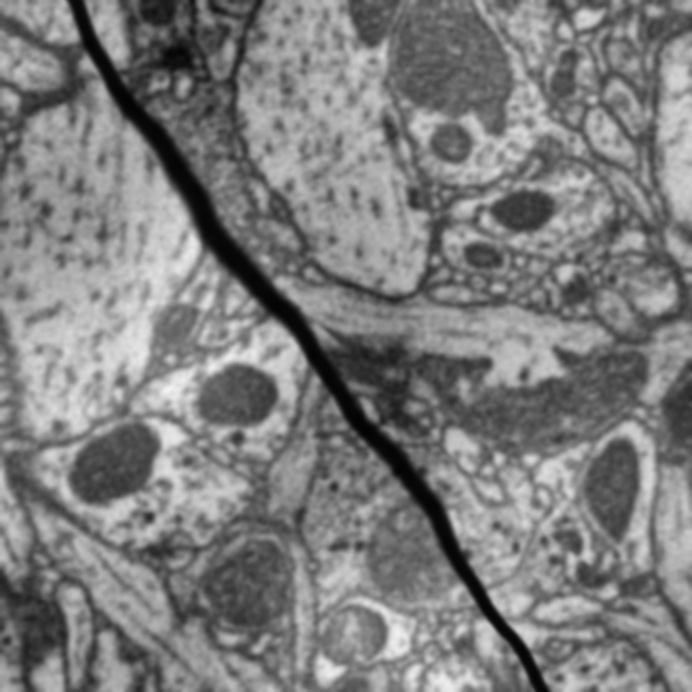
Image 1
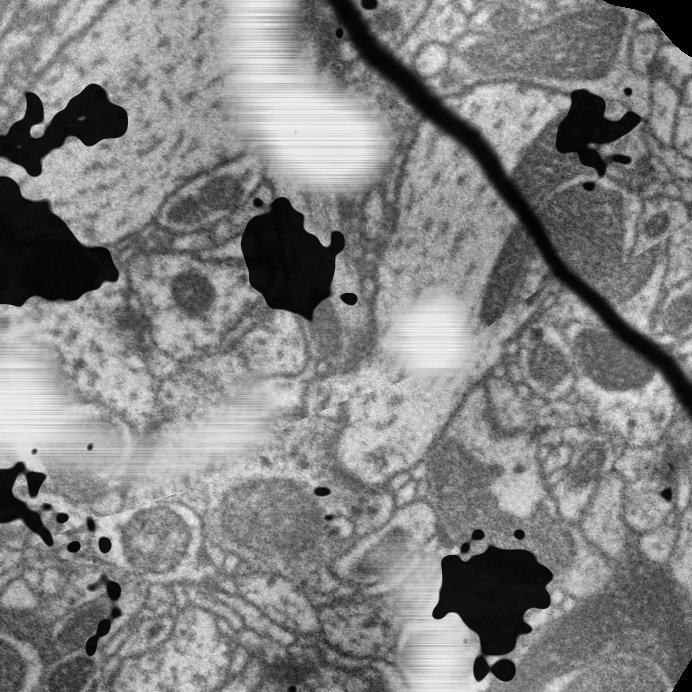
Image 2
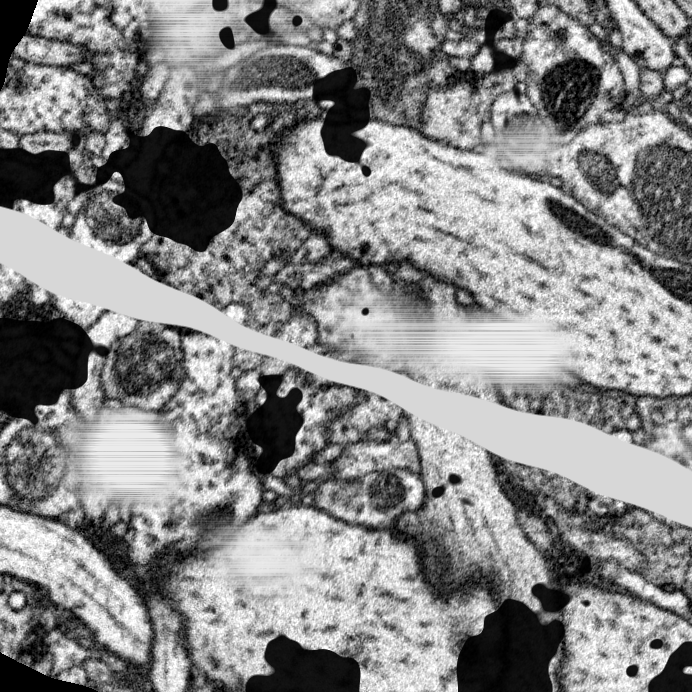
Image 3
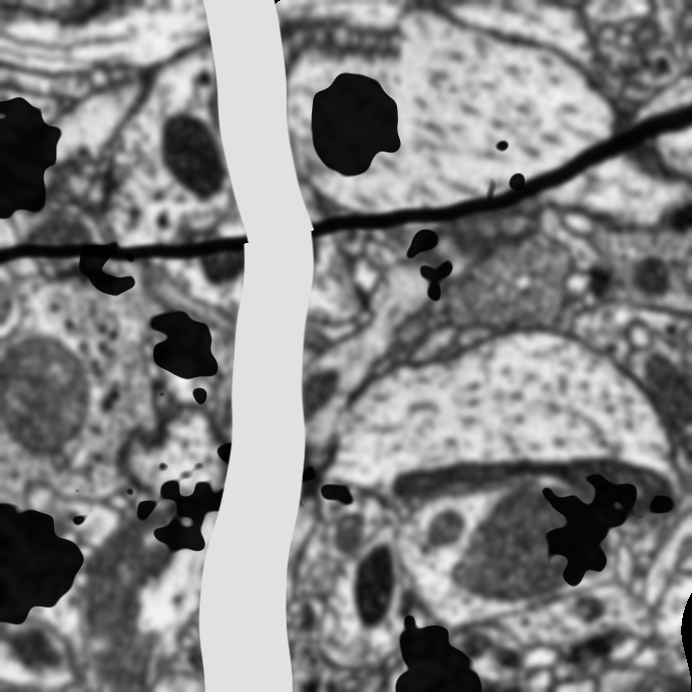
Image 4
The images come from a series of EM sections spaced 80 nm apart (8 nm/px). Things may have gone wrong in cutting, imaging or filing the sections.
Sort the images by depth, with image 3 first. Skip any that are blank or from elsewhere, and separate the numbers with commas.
3, 2, 4, 1

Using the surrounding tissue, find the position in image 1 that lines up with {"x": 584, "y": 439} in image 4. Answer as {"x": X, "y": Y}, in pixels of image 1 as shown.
{"x": 335, "y": 43}

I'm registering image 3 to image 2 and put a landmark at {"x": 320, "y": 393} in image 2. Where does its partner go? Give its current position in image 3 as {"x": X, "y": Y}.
{"x": 370, "y": 241}

